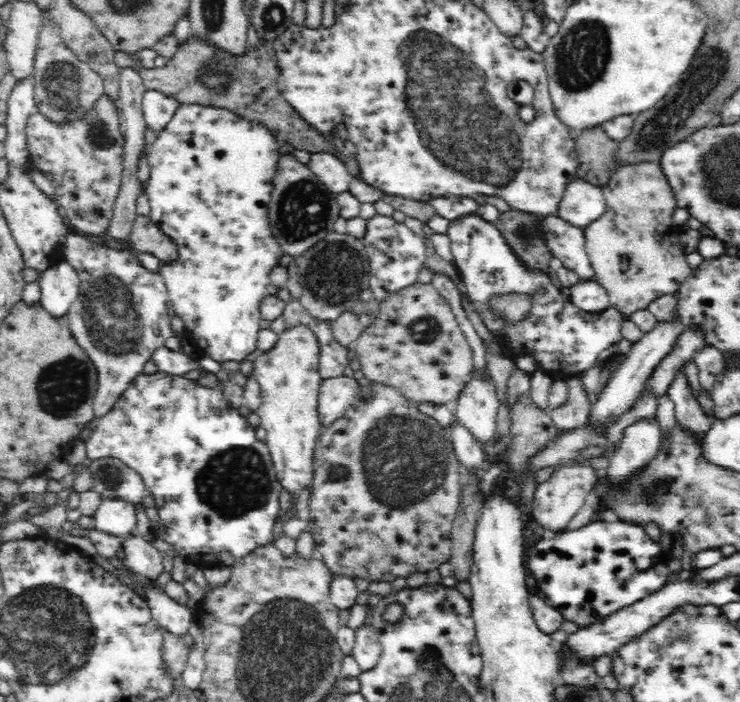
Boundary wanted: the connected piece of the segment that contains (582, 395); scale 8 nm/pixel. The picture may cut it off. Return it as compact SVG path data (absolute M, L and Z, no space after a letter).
M580 375L566 377L568 398L562 406L548 412L557 430L571 429L588 422L594 400L585 390Z

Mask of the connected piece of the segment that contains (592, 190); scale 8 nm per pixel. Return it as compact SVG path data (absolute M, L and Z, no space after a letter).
M583 173L572 177L565 184L562 198L557 203L554 215L577 227L586 226L606 208L602 189L590 184Z

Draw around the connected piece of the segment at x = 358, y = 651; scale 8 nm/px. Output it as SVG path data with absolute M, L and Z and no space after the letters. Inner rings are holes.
M371 624L358 627L355 633L351 655L358 663L361 672L368 672L378 664L381 657L379 636Z

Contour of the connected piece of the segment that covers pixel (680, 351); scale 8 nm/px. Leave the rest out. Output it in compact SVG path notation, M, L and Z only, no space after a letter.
M688 325L676 339L669 353L658 361L656 368L644 382L644 392L640 392L635 400L642 400L642 396L666 396L678 376L683 374L684 366L705 347L706 343L704 325Z

